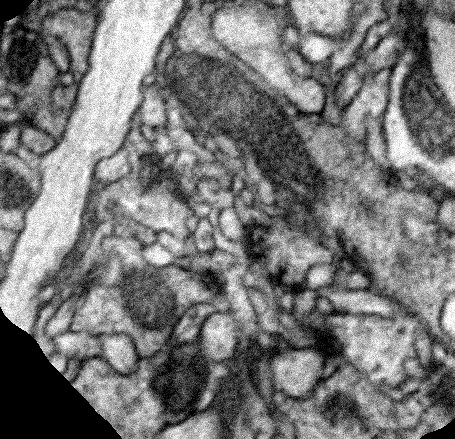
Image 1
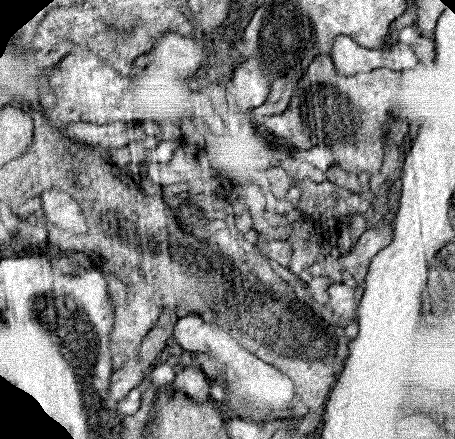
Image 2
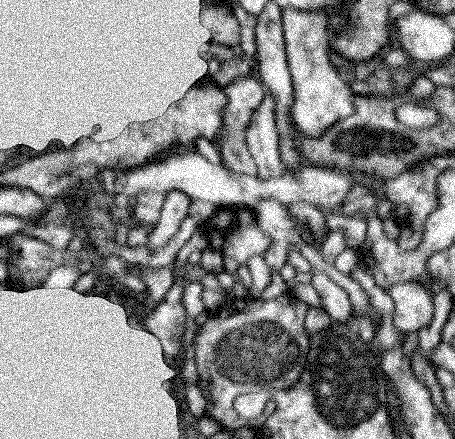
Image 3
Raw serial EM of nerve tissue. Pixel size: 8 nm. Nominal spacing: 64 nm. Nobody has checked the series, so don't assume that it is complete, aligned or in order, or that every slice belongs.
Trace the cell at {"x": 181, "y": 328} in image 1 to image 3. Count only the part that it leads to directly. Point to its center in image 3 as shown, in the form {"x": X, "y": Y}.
{"x": 316, "y": 320}

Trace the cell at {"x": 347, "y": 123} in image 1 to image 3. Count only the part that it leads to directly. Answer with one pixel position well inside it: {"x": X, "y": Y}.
{"x": 320, "y": 97}

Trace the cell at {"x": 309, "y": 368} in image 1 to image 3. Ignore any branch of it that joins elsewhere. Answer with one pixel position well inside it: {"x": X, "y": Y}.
{"x": 414, "y": 309}

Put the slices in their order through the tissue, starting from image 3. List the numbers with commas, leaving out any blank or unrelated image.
3, 2, 1

